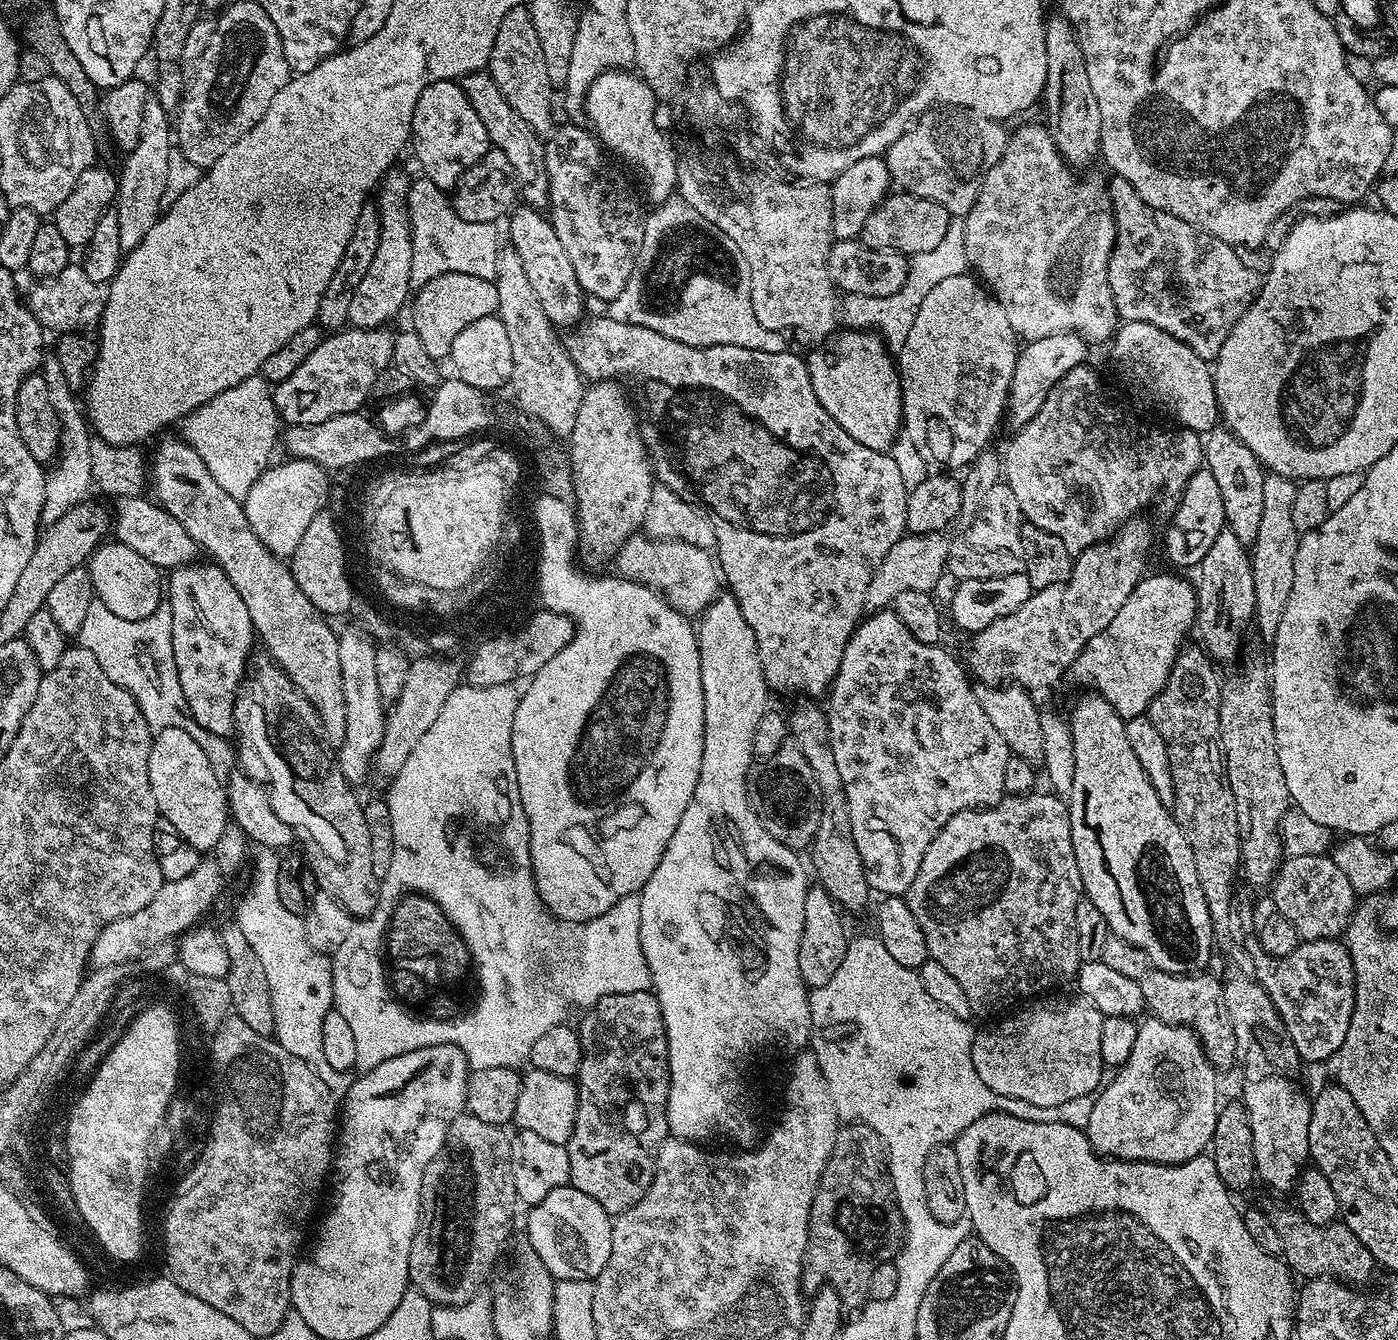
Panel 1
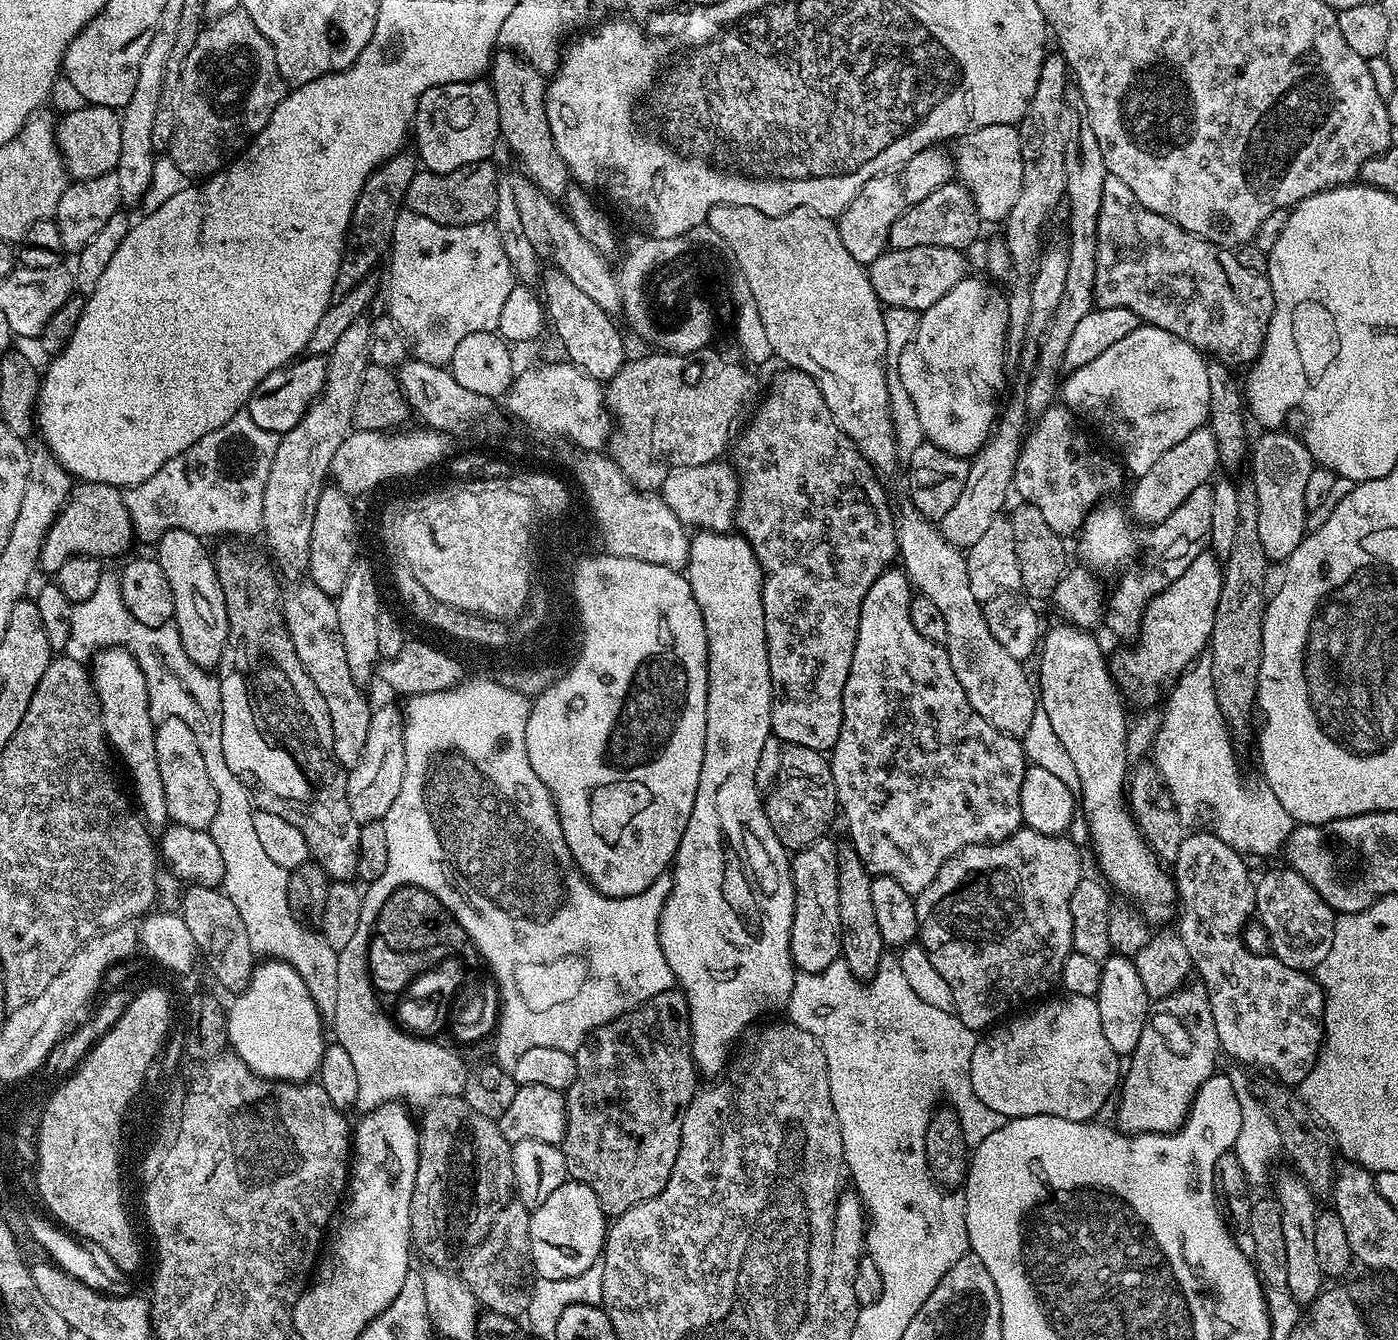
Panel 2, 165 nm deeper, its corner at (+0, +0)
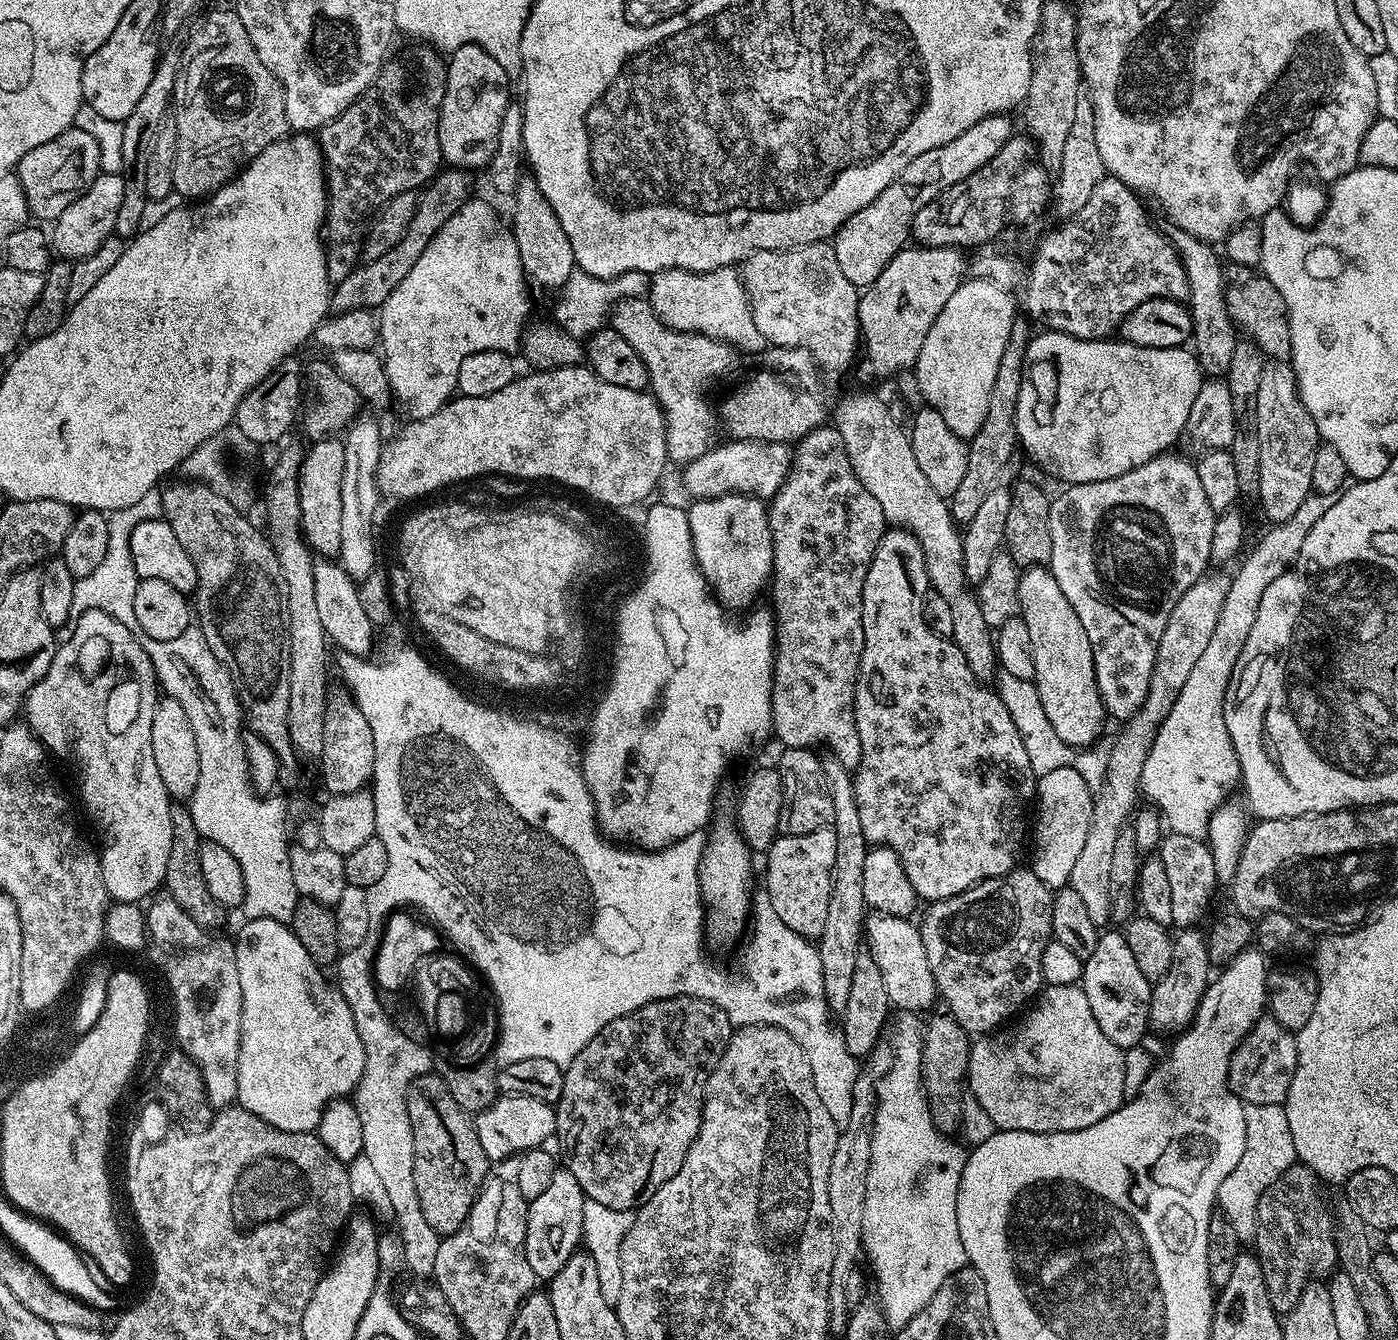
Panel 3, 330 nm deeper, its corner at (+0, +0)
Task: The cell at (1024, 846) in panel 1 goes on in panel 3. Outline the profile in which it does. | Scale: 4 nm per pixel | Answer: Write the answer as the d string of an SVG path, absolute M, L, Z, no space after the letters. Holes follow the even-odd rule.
M1017 866L1004 876L984 880L962 894L931 901L925 907L928 909L924 912L924 921L919 921L918 927L922 946L926 946L930 974L934 974L939 999L942 1004L944 1000L948 1007L945 1008L947 1015L953 1016L965 1032L995 1033L1041 991L1044 984L1042 950L1052 936L1053 895L1053 889L1046 887L1042 878L1035 876L1027 867Z

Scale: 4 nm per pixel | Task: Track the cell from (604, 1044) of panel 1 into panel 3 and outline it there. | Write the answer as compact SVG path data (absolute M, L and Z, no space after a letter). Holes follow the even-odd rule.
M675 996L665 1000L655 1000L622 1018L614 1018L614 1022L610 1022L602 1031L594 1034L594 1038L590 1038L588 1045L570 1061L564 1068L564 1085L560 1100L554 1106L556 1109L556 1130L560 1148L564 1151L563 1167L570 1174L574 1174L574 1178L578 1178L578 1186L582 1186L587 1199L600 1202L603 1206L608 1206L616 1211L638 1210L655 1192L662 1190L662 1186L666 1186L666 1182L670 1182L670 1178L674 1178L674 1174L678 1174L678 1170L682 1166L682 1162L686 1162L686 1154L690 1150L694 1138L698 1138L698 1130L702 1126L706 1082L712 1071L718 1066L724 1053L724 1045L730 1042L733 1031L730 1018L726 1018L726 1014L718 1006L714 1006L714 1002L693 996Z

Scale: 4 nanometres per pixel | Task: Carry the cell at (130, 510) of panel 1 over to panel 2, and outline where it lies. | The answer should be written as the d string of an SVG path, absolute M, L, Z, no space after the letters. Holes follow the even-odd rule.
M80 482L73 487L42 542L38 568L41 573L54 574L62 570L62 562L75 556L120 556L132 540L132 519L124 505L124 492L109 484Z

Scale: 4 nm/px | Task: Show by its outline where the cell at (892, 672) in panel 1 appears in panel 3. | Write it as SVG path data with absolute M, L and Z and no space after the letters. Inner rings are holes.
M889 527L874 550L870 570L866 570L866 582L862 586L864 649L860 672L856 676L854 701L854 722L858 726L858 738L862 741L862 762L854 770L852 785L854 798L858 802L858 819L862 821L862 834L868 839L869 845L889 848L898 854L898 862L902 862L902 870L906 870L910 886L914 886L917 897L924 902L945 900L954 894L962 894L984 880L1004 876L1021 863L1020 855L1026 852L1024 815L1027 812L1029 815L1038 779L1030 766L1026 746L1022 746L1018 726L1014 726L1014 718L1010 718L1010 710L1006 710L1000 693L973 674L958 645L952 643L947 636L934 634L934 630L926 626L926 618L922 618L922 602L929 590L926 562L922 546L918 546L918 538L914 538L914 534L905 528Z

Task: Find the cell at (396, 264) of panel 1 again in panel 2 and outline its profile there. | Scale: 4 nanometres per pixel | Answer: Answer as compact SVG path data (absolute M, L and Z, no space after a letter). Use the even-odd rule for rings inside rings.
M361 318L342 333L338 342L334 342L326 360L324 391L308 407L298 426L280 436L274 462L270 462L270 478L266 478L266 494L262 494L262 536L268 539L271 559L276 559L288 572L307 573L310 530L314 530L314 506L321 488L329 479L338 446L342 446L349 432L353 431L354 398L370 363L371 333L371 323Z

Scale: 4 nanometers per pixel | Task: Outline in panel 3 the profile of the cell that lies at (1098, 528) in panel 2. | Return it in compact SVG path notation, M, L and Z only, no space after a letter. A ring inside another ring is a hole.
M1161 454L1150 462L1130 470L1126 474L1118 474L1118 478L1106 478L1102 482L1086 482L1085 484L1069 484L1063 489L1060 497L1050 503L1050 571L1062 586L1062 594L1066 594L1070 606L1074 606L1074 614L1078 614L1078 622L1086 629L1086 638L1090 638L1090 650L1094 656L1094 678L1098 686L1100 700L1104 711L1117 722L1129 720L1146 702L1146 690L1150 690L1150 674L1154 674L1154 658L1158 654L1158 642L1162 642L1162 630L1166 630L1166 618L1170 618L1170 610L1174 610L1174 602L1194 586L1201 576L1209 571L1212 555L1210 541L1214 538L1214 522L1217 509L1210 506L1210 501L1202 490L1202 482L1198 479L1198 470L1190 459L1183 460L1173 454Z

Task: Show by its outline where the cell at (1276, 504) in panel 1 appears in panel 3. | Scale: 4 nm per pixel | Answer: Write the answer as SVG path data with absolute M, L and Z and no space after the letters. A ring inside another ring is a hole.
M1268 360L1262 370L1262 378L1258 385L1258 406L1256 407L1256 425L1258 426L1258 438L1260 439L1260 465L1258 466L1258 478L1260 479L1260 495L1258 503L1264 507L1264 512L1269 516L1269 521L1279 522L1290 518L1290 514L1295 514L1298 506L1302 506L1302 502L1312 492L1312 483L1310 477L1314 470L1314 454L1320 448L1322 443L1320 435L1318 434L1318 426L1314 422L1311 412L1306 410L1306 406L1300 400L1300 387L1296 381L1296 372L1293 370L1291 363L1286 360Z

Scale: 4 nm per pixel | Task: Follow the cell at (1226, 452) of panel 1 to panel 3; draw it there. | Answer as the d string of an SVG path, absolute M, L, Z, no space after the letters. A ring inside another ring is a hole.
M1172 228L1170 239L1172 247L1176 249L1182 266L1186 270L1186 282L1188 283L1186 307L1192 314L1191 351L1199 362L1200 371L1205 377L1223 377L1230 370L1230 358L1234 358L1234 346L1238 339L1238 329L1232 323L1230 304L1226 299L1226 288L1224 292L1225 265L1220 265L1221 257L1217 249L1205 240L1194 238L1194 234L1186 234L1180 228Z

